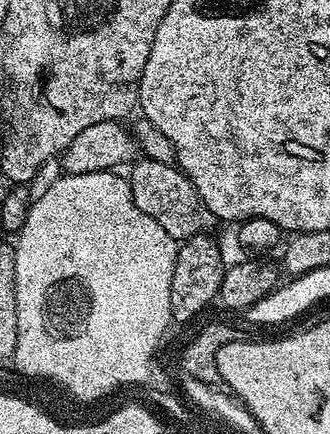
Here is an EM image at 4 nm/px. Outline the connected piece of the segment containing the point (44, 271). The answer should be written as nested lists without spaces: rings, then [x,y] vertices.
[[[101,170],[87,174],[63,173],[44,196],[33,199],[30,211],[24,220],[24,228],[16,235],[16,321],[19,323],[21,338],[19,339],[18,363],[31,374],[50,375],[57,378],[82,398],[93,398],[97,394],[110,389],[115,383],[123,382],[125,386],[130,380],[143,379],[147,375],[147,365],[150,363],[150,351],[158,335],[164,328],[172,325],[170,312],[170,293],[172,292],[172,272],[176,268],[176,256],[179,243],[152,216],[144,216],[140,208],[132,200],[130,183],[118,172]]]

